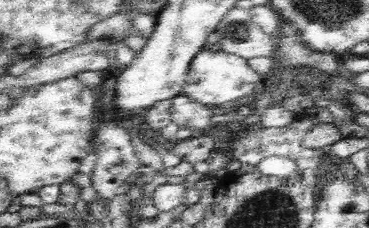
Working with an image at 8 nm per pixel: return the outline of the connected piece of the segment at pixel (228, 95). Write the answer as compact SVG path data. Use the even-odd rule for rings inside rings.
M208 47L196 53L190 62L183 94L190 101L200 103L207 108L220 107L222 103L234 103L244 99L260 89L263 79L245 58L228 53L225 50L210 51Z

